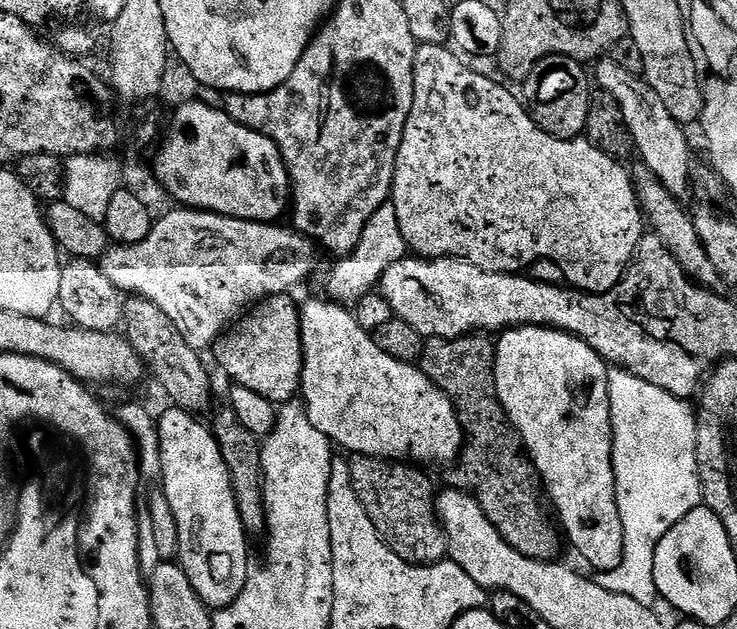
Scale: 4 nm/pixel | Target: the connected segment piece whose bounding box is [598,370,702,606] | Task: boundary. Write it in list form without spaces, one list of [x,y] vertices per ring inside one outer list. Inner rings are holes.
[[[623,370],[609,371],[608,393],[610,394],[610,414],[612,415],[612,465],[616,479],[618,514],[622,518],[622,530],[624,531],[624,557],[622,566],[618,566],[613,572],[599,573],[598,583],[614,594],[626,594],[626,598],[634,598],[634,602],[652,606],[658,600],[658,586],[654,586],[654,550],[658,550],[658,542],[662,542],[662,538],[675,524],[682,522],[682,518],[686,518],[686,514],[690,514],[690,510],[701,507],[702,504],[700,471],[696,461],[696,413],[689,401],[679,400],[674,394],[666,394],[666,390],[658,390],[658,386],[650,386],[650,382],[642,382],[642,378]]]

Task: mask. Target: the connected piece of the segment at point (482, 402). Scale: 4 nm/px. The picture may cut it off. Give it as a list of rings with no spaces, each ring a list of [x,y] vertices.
[[[488,334],[459,336],[457,340],[425,339],[424,352],[418,361],[419,368],[437,384],[452,400],[456,411],[460,413],[460,425],[464,431],[464,451],[460,453],[458,463],[451,469],[448,484],[460,492],[468,492],[482,506],[486,518],[494,522],[498,534],[518,550],[518,554],[526,554],[526,558],[555,561],[560,552],[562,536],[550,515],[549,509],[540,505],[542,500],[542,484],[536,470],[524,450],[524,443],[516,428],[508,420],[508,411],[502,406],[496,389],[496,346],[493,337]]]

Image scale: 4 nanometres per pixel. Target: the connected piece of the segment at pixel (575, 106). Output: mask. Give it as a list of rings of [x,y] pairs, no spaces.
[[[547,56],[542,58],[534,66],[534,70],[528,75],[527,80],[523,81],[522,91],[523,99],[526,101],[526,107],[532,114],[532,120],[546,134],[550,134],[559,140],[574,140],[585,135],[588,126],[588,115],[592,105],[593,85],[590,83],[590,72],[588,72],[581,61],[565,56]]]

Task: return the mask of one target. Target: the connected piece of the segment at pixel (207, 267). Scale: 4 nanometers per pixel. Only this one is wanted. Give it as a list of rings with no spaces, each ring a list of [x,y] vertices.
[[[183,206],[175,209],[177,212],[168,212],[164,217],[157,219],[153,223],[150,234],[146,234],[146,238],[142,238],[142,242],[137,244],[118,244],[113,243],[104,255],[100,257],[98,263],[102,274],[106,274],[106,278],[110,278],[110,282],[114,282],[114,286],[122,294],[131,294],[133,296],[141,296],[150,302],[154,302],[154,306],[158,306],[158,310],[162,310],[162,314],[166,314],[166,318],[170,318],[170,322],[174,322],[174,326],[178,326],[178,330],[182,334],[182,338],[186,338],[186,342],[191,348],[197,350],[211,349],[213,344],[226,329],[243,313],[245,310],[251,309],[269,296],[276,296],[280,293],[291,293],[295,284],[300,284],[312,271],[316,268],[316,252],[318,253],[317,241],[310,236],[304,236],[297,232],[291,226],[279,228],[279,223],[260,224],[257,220],[239,220],[233,216],[223,216],[217,212],[201,212],[194,208],[186,208]]]

